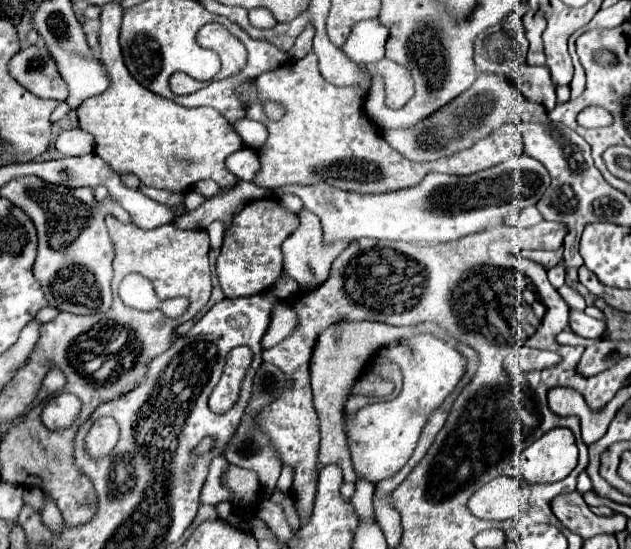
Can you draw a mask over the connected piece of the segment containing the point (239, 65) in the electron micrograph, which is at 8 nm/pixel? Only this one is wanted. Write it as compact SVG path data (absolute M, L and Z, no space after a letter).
M206 24L198 30L196 40L202 48L214 50L222 60L222 70L214 80L224 80L238 74L246 66L246 48L220 24Z

